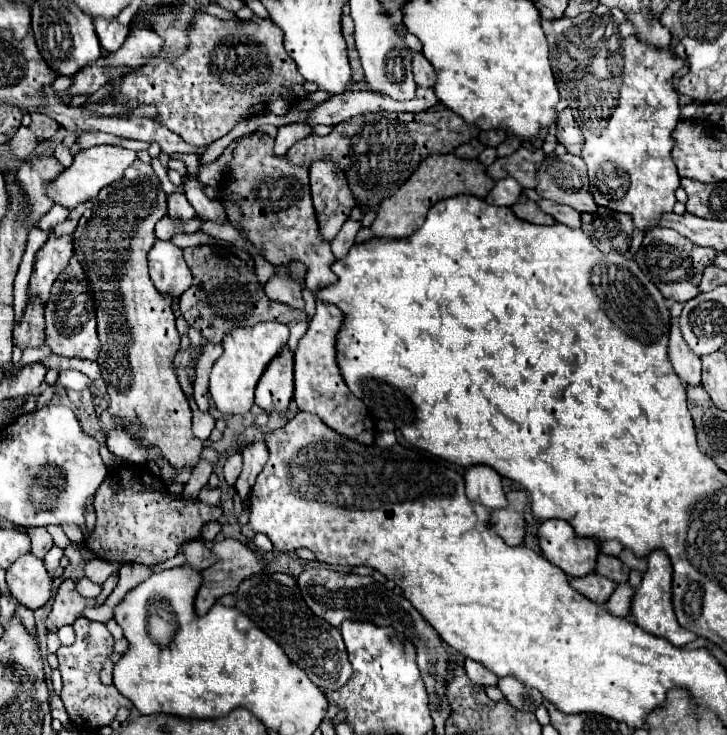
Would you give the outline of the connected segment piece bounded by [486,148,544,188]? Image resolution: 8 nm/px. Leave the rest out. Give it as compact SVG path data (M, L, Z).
M518 148L514 154L506 156L506 158L496 158L496 162L492 166L488 166L486 174L492 176L494 180L512 176L514 180L518 180L518 184L522 184L522 188L534 188L536 184L536 168L542 164L544 160L544 152L542 150L526 150L526 148Z

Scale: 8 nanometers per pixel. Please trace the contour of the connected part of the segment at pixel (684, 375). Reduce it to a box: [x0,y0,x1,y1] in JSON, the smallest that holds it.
[668,318,700,386]

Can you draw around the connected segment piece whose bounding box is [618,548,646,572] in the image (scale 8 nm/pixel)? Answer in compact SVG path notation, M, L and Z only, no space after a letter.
M622 550L620 556L618 556L630 570L638 570L638 572L644 572L646 570L646 560L644 558L636 558L634 554L630 554L630 550Z

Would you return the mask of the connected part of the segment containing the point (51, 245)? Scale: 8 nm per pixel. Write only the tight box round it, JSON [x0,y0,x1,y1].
[30,236,72,304]

